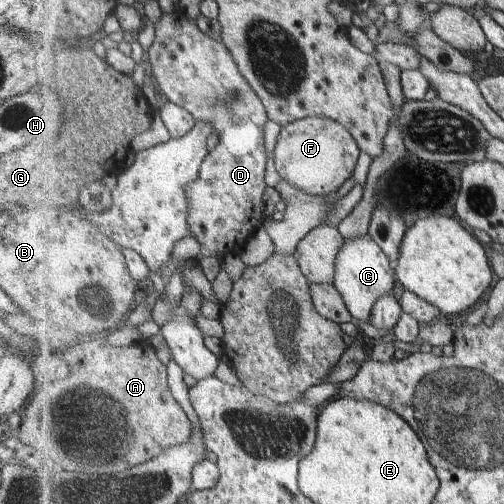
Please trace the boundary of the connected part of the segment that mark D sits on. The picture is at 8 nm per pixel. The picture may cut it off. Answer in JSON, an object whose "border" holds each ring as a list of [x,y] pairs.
{"border":[[[182,11],[181,14],[177,14],[177,12],[161,12],[161,16],[159,16],[159,20],[154,24],[154,36],[151,45],[147,48],[146,56],[149,58],[149,61],[154,70],[154,76],[156,78],[156,83],[159,85],[161,92],[166,96],[167,100],[171,103],[176,103],[177,106],[181,106],[181,108],[185,108],[185,110],[191,112],[193,116],[195,116],[195,120],[198,122],[207,122],[209,126],[213,126],[213,133],[217,133],[219,136],[219,145],[216,148],[210,149],[207,152],[207,156],[205,156],[205,160],[203,160],[203,165],[200,169],[199,178],[195,178],[193,182],[189,182],[187,186],[185,186],[185,192],[187,192],[189,198],[189,210],[188,210],[188,222],[190,223],[191,236],[196,239],[199,244],[202,246],[201,254],[198,256],[198,261],[203,257],[219,257],[220,260],[223,260],[225,256],[225,248],[229,246],[229,244],[221,244],[219,240],[221,240],[221,210],[223,210],[223,218],[227,218],[229,222],[227,222],[227,226],[229,224],[235,224],[235,226],[241,226],[241,232],[239,232],[239,236],[241,236],[241,240],[247,240],[247,236],[254,236],[256,233],[265,226],[265,202],[263,202],[263,194],[265,194],[265,188],[267,188],[267,184],[265,184],[265,174],[267,174],[267,152],[268,147],[266,146],[265,139],[265,126],[268,125],[269,112],[261,100],[261,96],[257,94],[255,90],[253,90],[253,86],[249,84],[249,80],[245,77],[245,74],[241,72],[241,68],[239,64],[237,64],[237,60],[235,56],[233,56],[233,52],[229,50],[227,44],[221,40],[215,40],[211,36],[205,34],[205,32],[201,32],[201,28],[197,26],[195,20],[193,18],[189,18],[189,16]]]}

